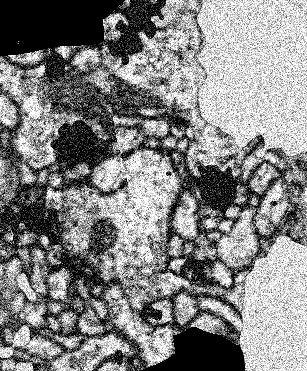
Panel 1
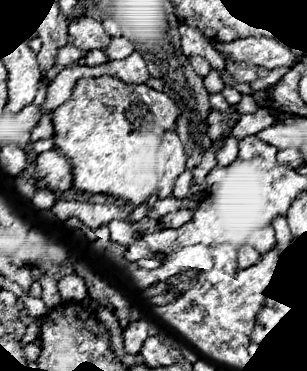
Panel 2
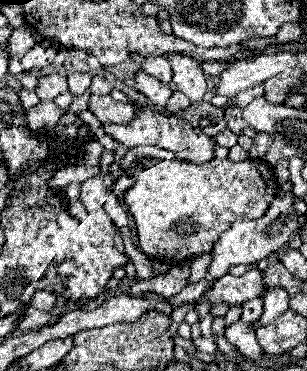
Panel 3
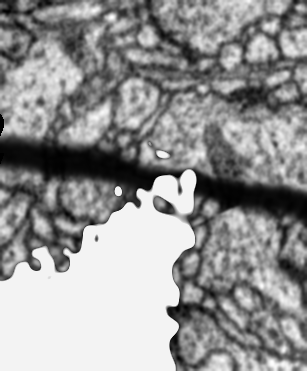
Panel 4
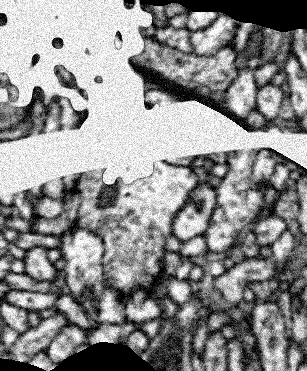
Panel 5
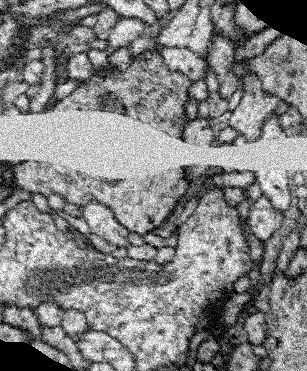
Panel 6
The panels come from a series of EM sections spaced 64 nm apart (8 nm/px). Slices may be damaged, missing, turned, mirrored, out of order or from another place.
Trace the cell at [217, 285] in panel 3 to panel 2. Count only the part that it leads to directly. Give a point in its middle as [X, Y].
[88, 32]

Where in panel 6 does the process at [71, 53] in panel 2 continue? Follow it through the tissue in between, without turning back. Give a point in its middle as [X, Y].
[123, 31]

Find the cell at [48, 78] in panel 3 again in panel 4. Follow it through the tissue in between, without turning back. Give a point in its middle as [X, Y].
[285, 93]

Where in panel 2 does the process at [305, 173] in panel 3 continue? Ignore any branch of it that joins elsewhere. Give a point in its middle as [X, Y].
[12, 159]

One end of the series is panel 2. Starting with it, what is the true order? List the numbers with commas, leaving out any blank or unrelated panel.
2, 4, 6, 1, 5, 3

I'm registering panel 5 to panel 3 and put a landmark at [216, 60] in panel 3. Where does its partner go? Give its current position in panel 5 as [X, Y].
[287, 300]

